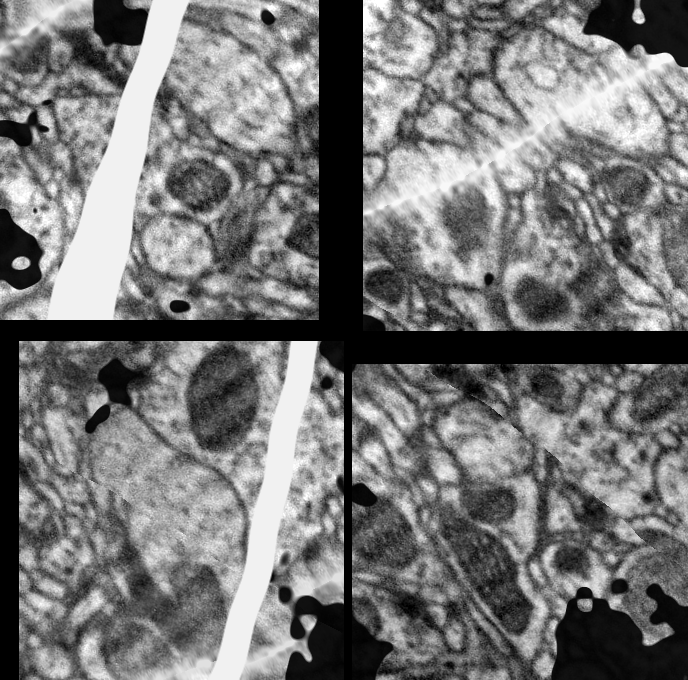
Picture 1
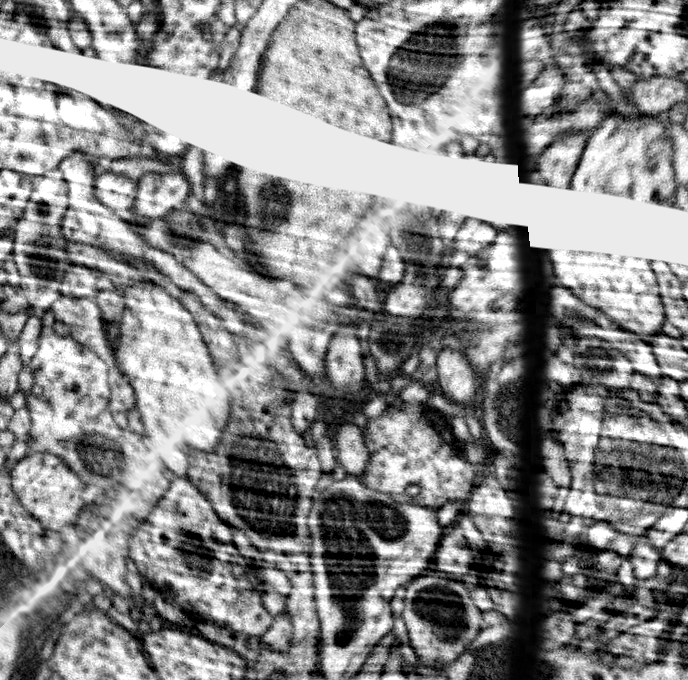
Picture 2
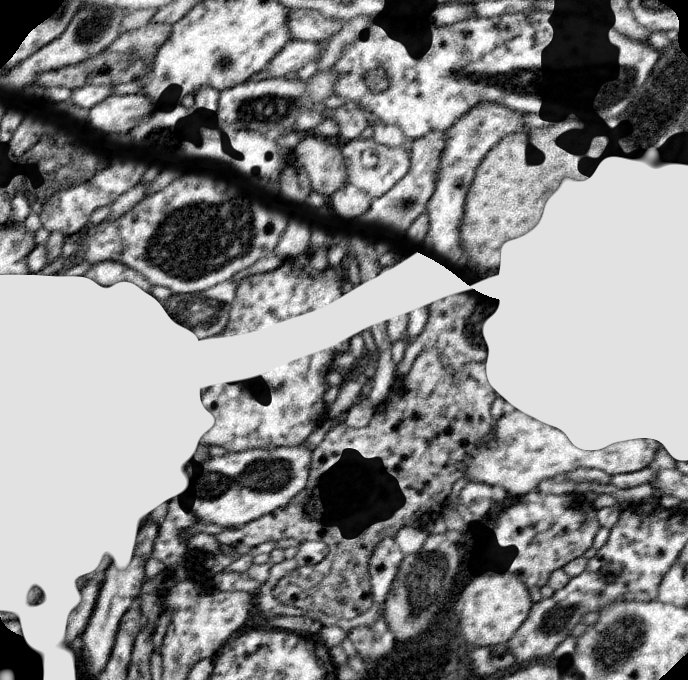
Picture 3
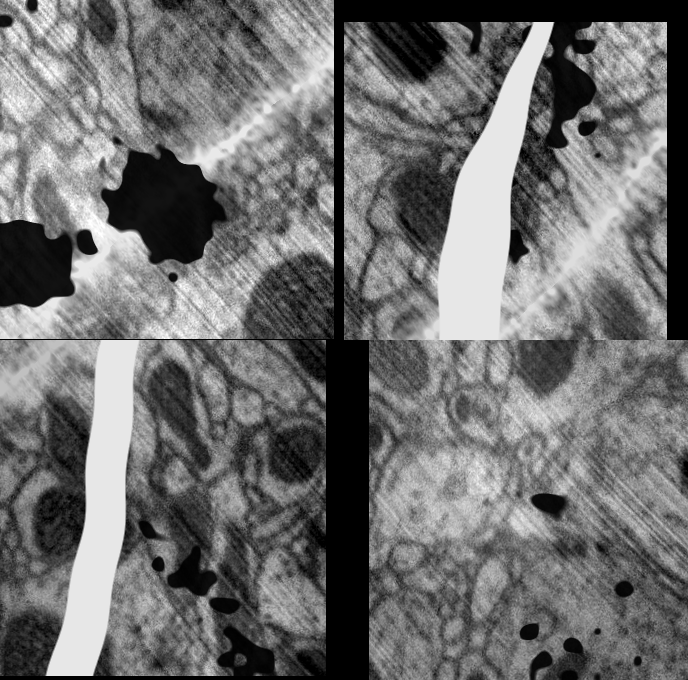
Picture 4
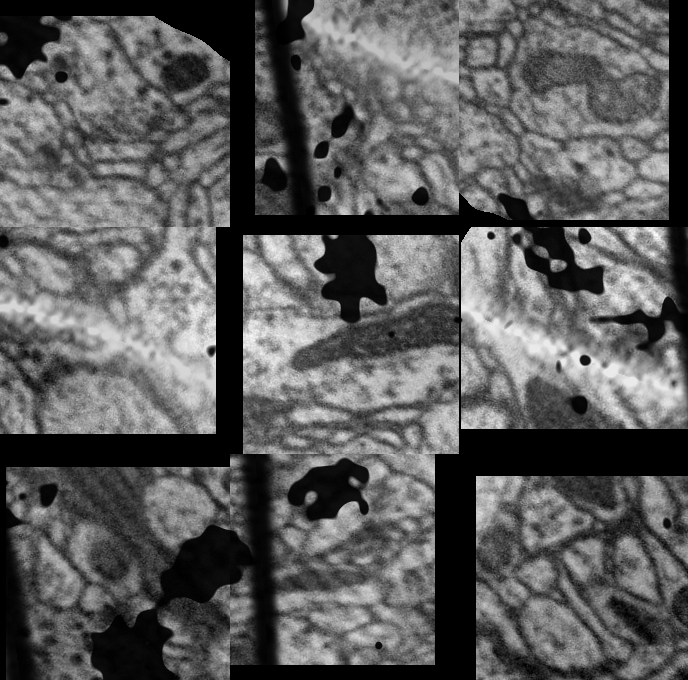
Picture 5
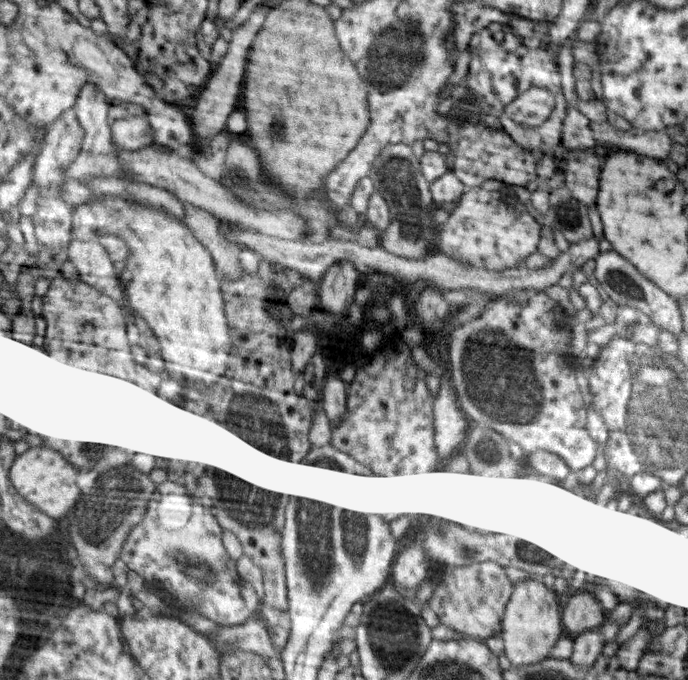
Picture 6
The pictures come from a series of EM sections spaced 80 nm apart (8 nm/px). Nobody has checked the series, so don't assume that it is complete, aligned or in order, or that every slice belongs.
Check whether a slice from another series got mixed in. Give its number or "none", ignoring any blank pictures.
4

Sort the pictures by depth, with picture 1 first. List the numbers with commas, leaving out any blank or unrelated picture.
1, 2, 6, 3, 5

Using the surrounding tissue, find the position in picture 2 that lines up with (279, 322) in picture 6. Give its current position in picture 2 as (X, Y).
(279, 370)

